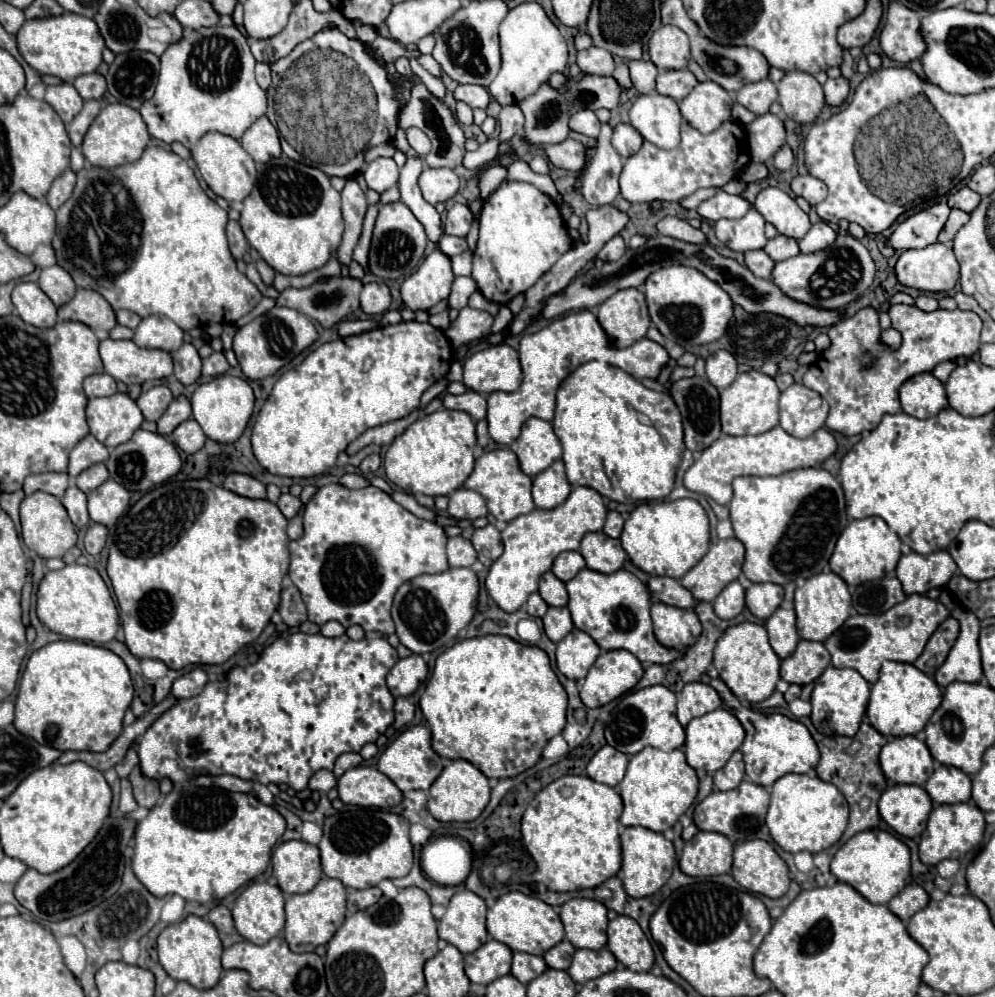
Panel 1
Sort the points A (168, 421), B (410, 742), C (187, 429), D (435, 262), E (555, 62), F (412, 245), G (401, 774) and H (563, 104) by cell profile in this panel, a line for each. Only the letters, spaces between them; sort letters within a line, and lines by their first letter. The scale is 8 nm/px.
A
B G
C
D
E
F
H

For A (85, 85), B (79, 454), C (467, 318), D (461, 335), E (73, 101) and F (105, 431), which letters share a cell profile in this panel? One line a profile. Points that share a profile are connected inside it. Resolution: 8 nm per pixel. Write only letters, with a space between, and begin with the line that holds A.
A
B
C D
E
F

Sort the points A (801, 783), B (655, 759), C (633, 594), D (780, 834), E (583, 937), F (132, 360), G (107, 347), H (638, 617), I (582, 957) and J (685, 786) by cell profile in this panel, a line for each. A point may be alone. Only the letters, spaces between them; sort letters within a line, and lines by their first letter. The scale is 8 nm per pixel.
A D
B J
C H
E
F G
I

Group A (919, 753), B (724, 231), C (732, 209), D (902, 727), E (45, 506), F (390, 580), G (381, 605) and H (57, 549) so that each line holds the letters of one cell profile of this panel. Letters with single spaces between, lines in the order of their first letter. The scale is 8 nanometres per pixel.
A
B
C
D
E H
F G

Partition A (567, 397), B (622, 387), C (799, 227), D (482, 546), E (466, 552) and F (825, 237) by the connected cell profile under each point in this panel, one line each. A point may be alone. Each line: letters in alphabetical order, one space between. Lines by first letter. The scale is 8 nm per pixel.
A B
C
D
E
F

